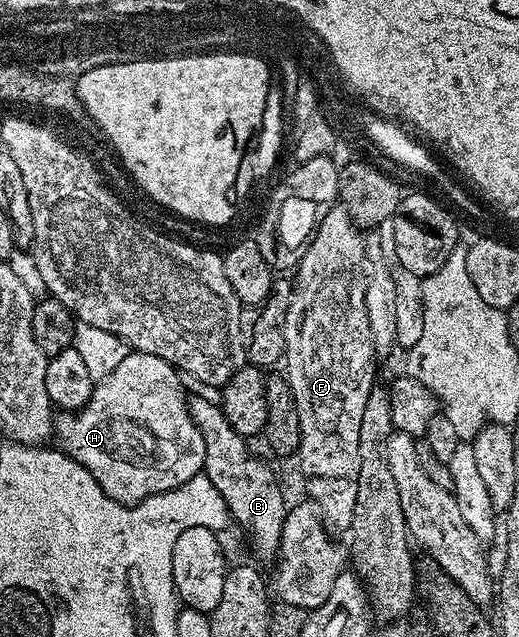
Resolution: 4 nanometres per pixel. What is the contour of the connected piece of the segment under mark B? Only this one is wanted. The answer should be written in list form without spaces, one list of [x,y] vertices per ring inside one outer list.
[[[196,394],[187,399],[190,420],[202,432],[202,440],[206,444],[204,457],[204,473],[226,500],[226,508],[231,521],[236,522],[248,533],[248,542],[252,550],[262,561],[271,563],[280,547],[282,524],[286,513],[284,494],[272,475],[272,470],[260,458],[255,458],[248,451],[249,443],[234,428],[230,428],[230,420],[226,420],[223,410],[215,401]]]

